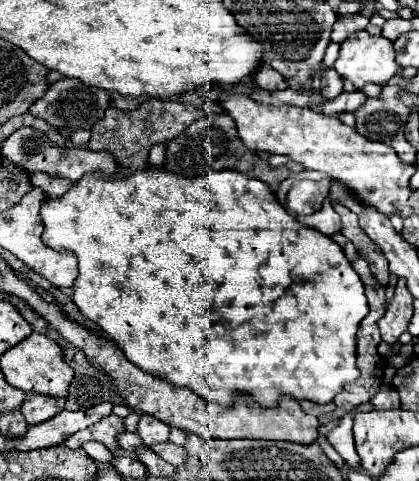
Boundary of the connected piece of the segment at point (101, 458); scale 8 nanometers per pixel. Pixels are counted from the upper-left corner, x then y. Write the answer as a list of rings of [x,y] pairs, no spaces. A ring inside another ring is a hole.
[[[87,442],[87,444],[81,444],[81,448],[98,462],[109,463],[113,458],[111,452],[101,442]]]

